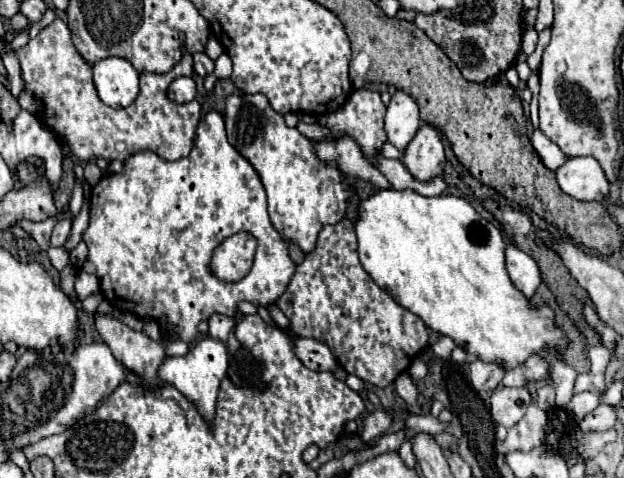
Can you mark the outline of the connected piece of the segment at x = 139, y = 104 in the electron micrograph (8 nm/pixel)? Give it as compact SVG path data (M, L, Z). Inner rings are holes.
M56 19L52 25L42 29L36 37L32 37L24 47L16 49L16 59L22 67L24 87L44 99L44 111L40 115L42 123L46 123L48 129L56 137L62 137L80 161L92 161L96 157L104 157L106 161L112 161L112 159L126 161L132 153L146 151L146 149L150 149L152 153L160 155L166 161L176 161L176 159L182 159L190 153L190 149L194 145L196 125L200 121L200 103L198 101L184 103L184 105L172 103L166 95L166 89L176 77L192 76L194 73L192 71L192 55L184 53L184 59L172 71L168 71L164 75L142 73L140 93L128 109L112 109L100 101L100 97L94 89L94 83L92 83L92 67L76 53L72 39L70 39L70 29L62 19Z

